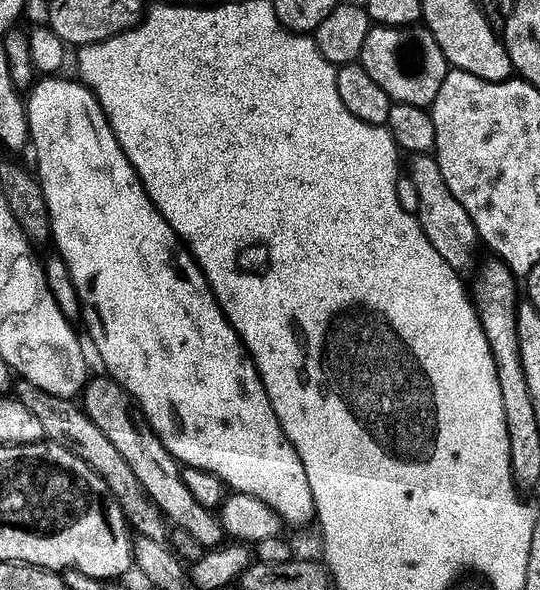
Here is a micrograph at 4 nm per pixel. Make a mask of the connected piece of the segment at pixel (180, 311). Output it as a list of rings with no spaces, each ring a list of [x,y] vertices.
[[[42,77],[28,91],[29,136],[32,149],[37,149],[35,174],[39,179],[39,189],[45,195],[45,203],[49,209],[47,221],[53,225],[53,238],[57,241],[55,250],[61,255],[61,259],[67,264],[67,268],[75,280],[75,288],[79,292],[83,311],[83,326],[89,329],[89,334],[93,337],[93,346],[101,353],[101,358],[105,361],[106,368],[109,369],[106,370],[108,377],[112,378],[114,382],[118,382],[133,397],[134,402],[144,412],[145,419],[159,436],[159,440],[163,440],[165,447],[172,452],[173,457],[181,463],[182,467],[194,466],[200,470],[211,472],[220,478],[230,491],[258,498],[259,501],[269,505],[278,514],[286,527],[305,526],[308,522],[312,523],[316,519],[317,509],[315,508],[315,496],[311,496],[311,480],[307,476],[307,468],[303,468],[303,460],[299,456],[299,452],[295,452],[293,441],[285,435],[281,421],[275,416],[275,408],[267,396],[261,373],[257,370],[256,364],[252,360],[247,360],[247,351],[242,340],[234,332],[233,326],[221,310],[221,305],[217,303],[217,297],[214,296],[213,289],[209,287],[205,273],[201,271],[201,267],[198,266],[193,255],[189,253],[185,243],[173,231],[171,224],[167,224],[165,217],[155,208],[155,204],[149,199],[144,184],[137,181],[135,168],[131,164],[131,160],[127,160],[103,108],[99,104],[99,100],[90,92],[89,87],[84,82],[80,80],[68,82],[63,77]]]

